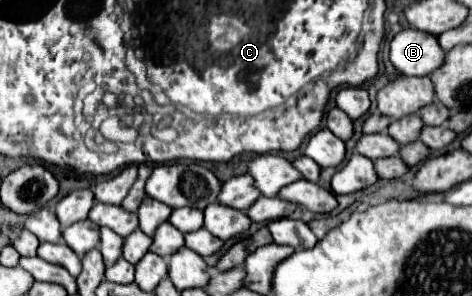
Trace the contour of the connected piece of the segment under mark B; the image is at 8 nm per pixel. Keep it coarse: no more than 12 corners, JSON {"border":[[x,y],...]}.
{"border":[[402,30],[390,42],[400,74],[428,76],[446,52],[434,34]]}

